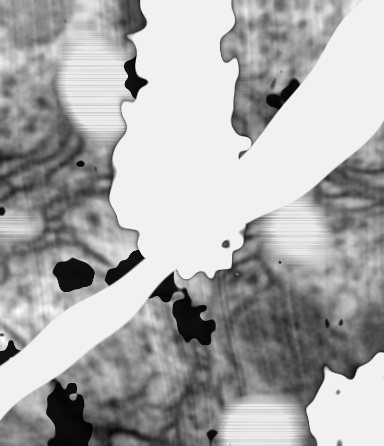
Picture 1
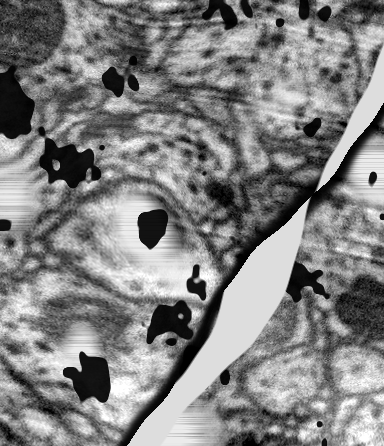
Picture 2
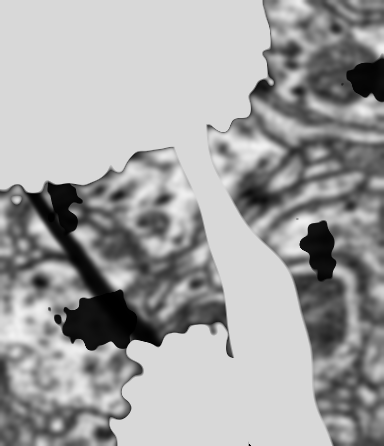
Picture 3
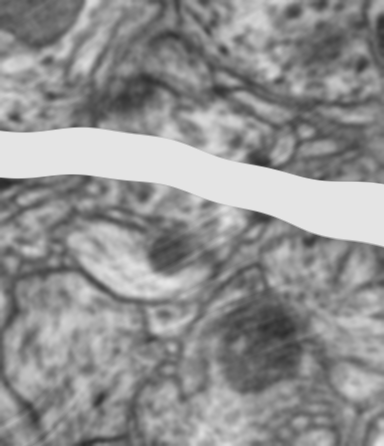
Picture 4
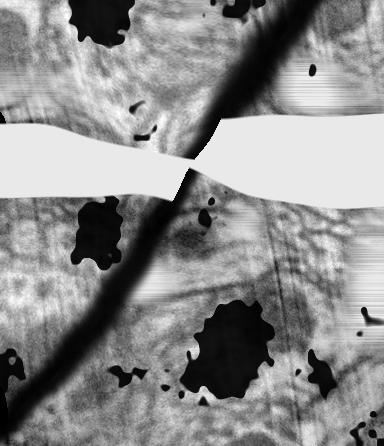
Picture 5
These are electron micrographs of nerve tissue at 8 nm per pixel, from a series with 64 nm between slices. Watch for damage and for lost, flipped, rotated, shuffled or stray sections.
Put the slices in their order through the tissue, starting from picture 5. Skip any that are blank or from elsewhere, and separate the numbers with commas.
5, 2, 1, 4, 3

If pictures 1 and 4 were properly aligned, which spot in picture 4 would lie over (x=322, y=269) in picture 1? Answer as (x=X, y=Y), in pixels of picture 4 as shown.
(x=297, y=292)

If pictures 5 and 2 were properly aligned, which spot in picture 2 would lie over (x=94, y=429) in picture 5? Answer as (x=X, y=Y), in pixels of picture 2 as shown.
(x=247, y=403)

